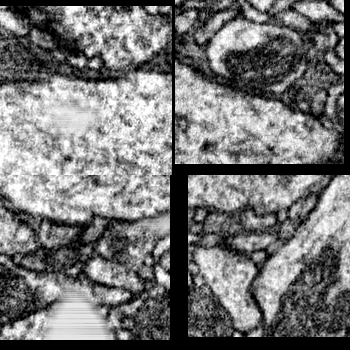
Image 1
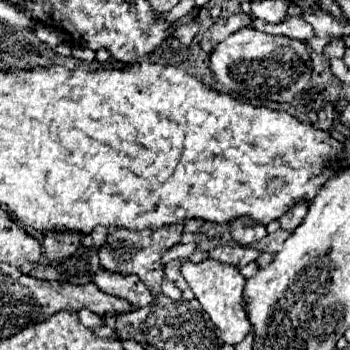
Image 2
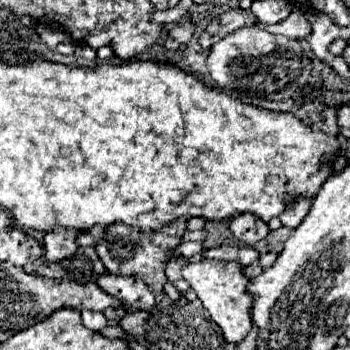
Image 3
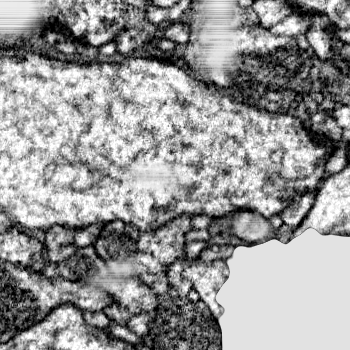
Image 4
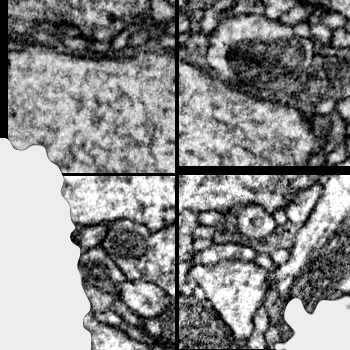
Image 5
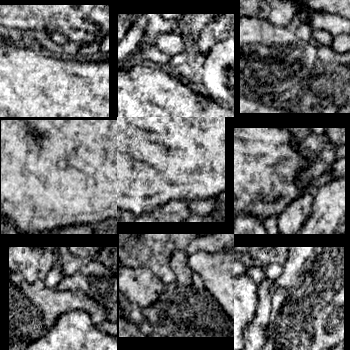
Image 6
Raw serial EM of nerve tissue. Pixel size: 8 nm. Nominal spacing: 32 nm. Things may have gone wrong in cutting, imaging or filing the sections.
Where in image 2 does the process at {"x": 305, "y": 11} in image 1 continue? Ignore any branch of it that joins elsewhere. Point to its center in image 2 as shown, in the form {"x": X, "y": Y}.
{"x": 327, "y": 29}

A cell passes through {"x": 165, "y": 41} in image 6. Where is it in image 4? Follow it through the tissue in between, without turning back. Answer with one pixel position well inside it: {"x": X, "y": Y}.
{"x": 179, "y": 33}

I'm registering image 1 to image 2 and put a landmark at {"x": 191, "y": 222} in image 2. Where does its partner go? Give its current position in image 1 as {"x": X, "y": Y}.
{"x": 203, "y": 208}

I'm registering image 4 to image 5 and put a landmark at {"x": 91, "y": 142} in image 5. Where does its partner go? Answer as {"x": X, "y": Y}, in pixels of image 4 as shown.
{"x": 83, "y": 145}

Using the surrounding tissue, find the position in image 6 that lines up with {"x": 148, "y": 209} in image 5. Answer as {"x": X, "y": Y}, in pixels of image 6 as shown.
{"x": 130, "y": 197}

